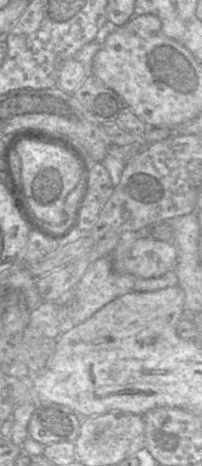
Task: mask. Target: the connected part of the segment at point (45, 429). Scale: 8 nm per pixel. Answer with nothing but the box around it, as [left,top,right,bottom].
[27,403,80,446]

